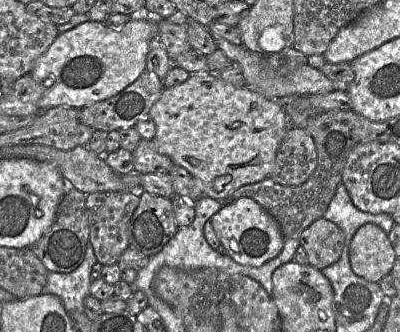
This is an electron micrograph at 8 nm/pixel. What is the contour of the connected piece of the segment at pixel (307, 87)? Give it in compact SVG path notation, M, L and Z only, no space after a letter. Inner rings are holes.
M215 39L217 46L232 61L239 64L243 70L246 87L256 91L270 100L276 100L293 95L326 94L334 91L333 83L319 70L305 65L287 76L279 75L268 63L265 55L247 49L243 44L234 45L223 39Z

